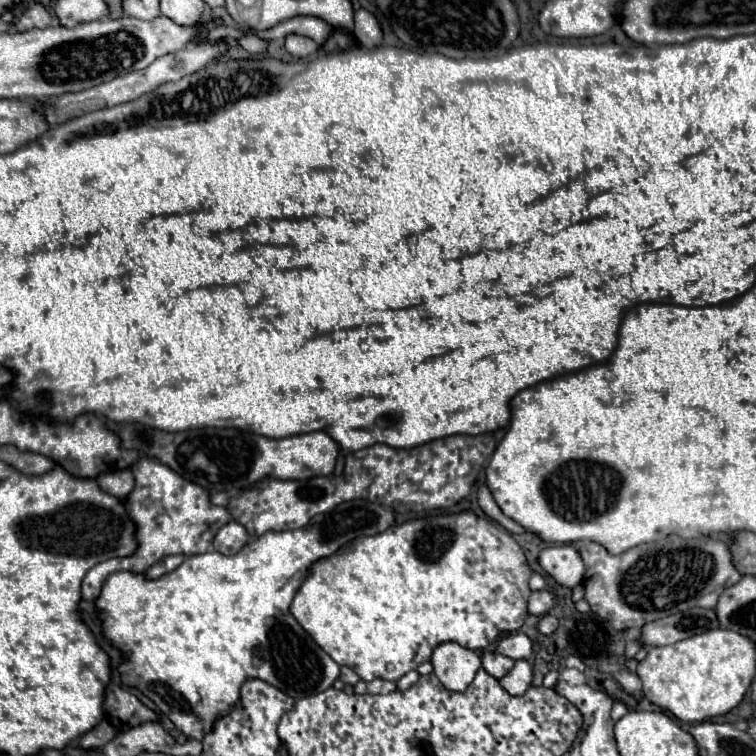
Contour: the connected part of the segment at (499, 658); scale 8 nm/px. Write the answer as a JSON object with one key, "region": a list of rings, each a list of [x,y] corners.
{"region":[[[492,651],[484,653],[484,657],[482,657],[482,667],[496,679],[504,677],[504,673],[508,673],[512,669],[512,665],[514,665],[514,661],[510,657],[504,657],[504,655],[498,655]]]}

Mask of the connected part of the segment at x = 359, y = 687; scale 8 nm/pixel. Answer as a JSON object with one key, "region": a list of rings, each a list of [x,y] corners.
{"region":[[[374,679],[374,681],[358,681],[354,685],[356,693],[390,693],[396,691],[396,683],[394,681],[386,681],[386,679]]]}

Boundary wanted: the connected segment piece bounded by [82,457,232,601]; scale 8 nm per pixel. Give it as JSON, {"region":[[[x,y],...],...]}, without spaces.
{"region":[[[144,457],[144,459],[136,461],[130,469],[136,479],[136,485],[134,485],[132,493],[124,499],[124,505],[126,505],[130,519],[136,525],[138,551],[132,557],[130,555],[114,557],[114,559],[94,565],[82,581],[82,597],[86,601],[94,601],[98,597],[104,579],[114,571],[132,569],[135,573],[144,573],[150,565],[154,565],[156,561],[160,561],[166,555],[204,553],[216,535],[214,531],[232,519],[232,515],[228,513],[226,507],[218,507],[210,501],[210,493],[204,487],[200,487],[192,481],[186,481],[176,471],[168,469],[168,465],[164,465],[156,459]]]}

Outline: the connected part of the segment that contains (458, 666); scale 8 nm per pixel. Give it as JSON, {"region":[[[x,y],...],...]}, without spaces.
{"region":[[[442,643],[432,653],[432,665],[434,675],[446,689],[464,691],[480,669],[480,657],[458,643]]]}

